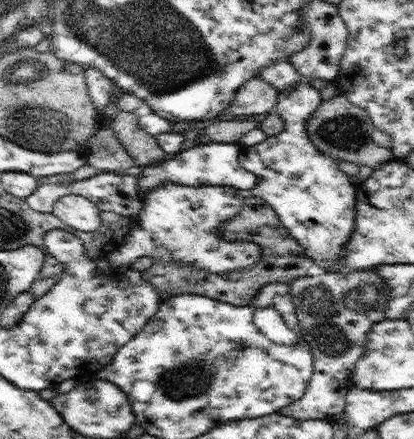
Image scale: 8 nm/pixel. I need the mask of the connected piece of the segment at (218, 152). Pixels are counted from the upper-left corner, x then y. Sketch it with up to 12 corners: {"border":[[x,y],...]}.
{"border":[[211,143],[138,169],[144,195],[168,181],[250,190],[239,143]]}

